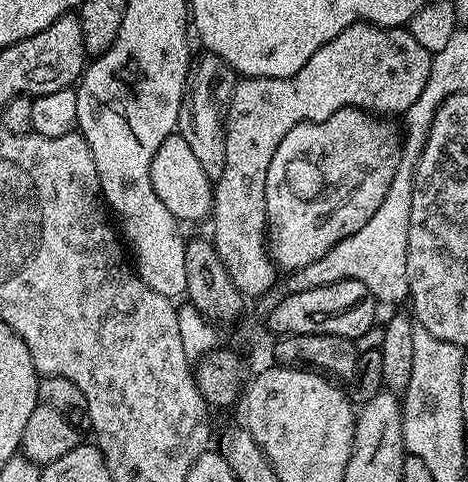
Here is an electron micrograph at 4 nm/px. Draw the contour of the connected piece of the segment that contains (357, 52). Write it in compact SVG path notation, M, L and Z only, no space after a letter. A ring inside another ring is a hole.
M354 23L345 28L333 41L321 45L297 73L280 79L252 79L243 77L231 90L231 99L225 108L225 173L214 180L213 242L225 269L229 269L231 283L244 297L263 295L275 283L277 268L271 262L265 240L267 239L267 206L265 205L265 173L269 161L277 153L277 145L289 129L298 123L316 123L333 117L342 107L375 109L387 103L387 95L416 97L425 89L429 79L432 52L427 51L411 36L406 26L378 27L376 23Z

